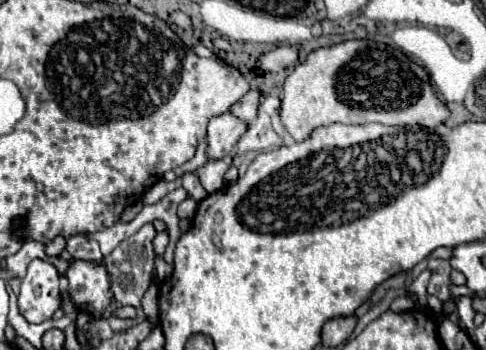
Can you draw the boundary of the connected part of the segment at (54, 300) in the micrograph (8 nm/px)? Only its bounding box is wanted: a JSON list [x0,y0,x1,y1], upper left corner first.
[18,260,62,324]

